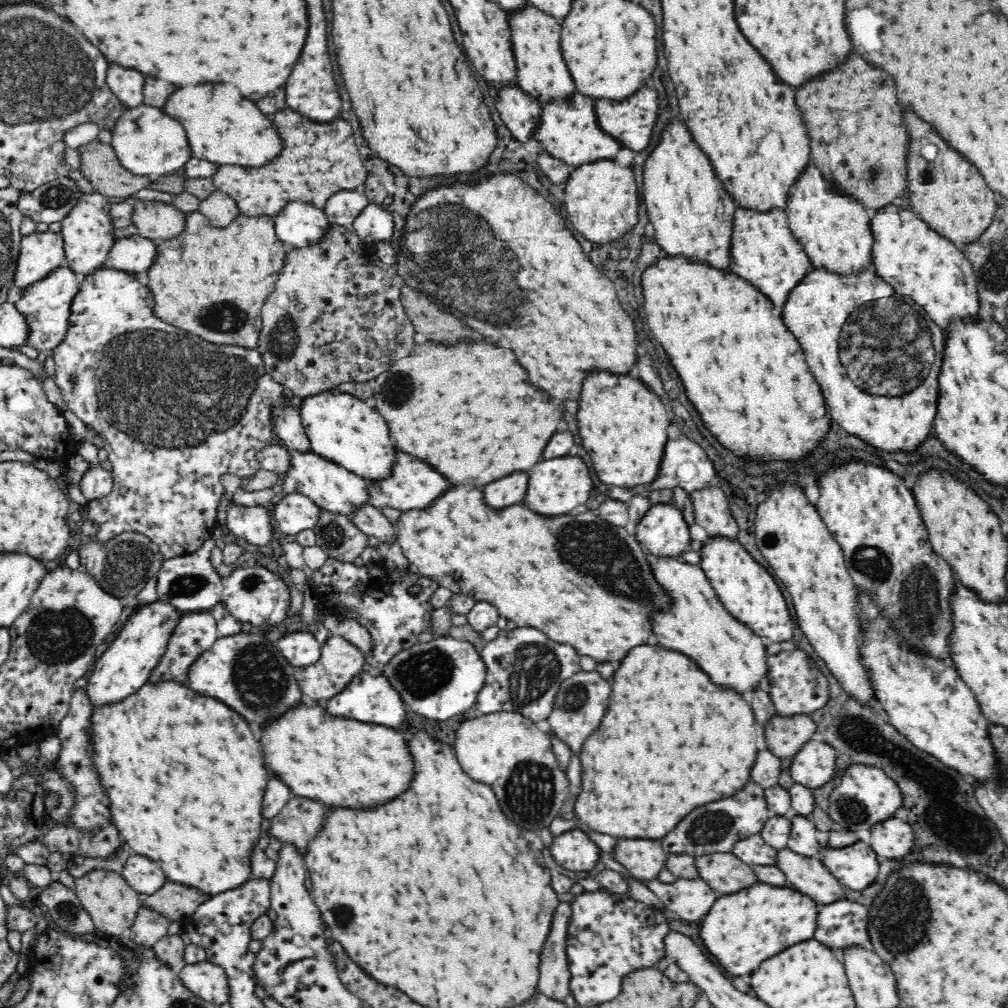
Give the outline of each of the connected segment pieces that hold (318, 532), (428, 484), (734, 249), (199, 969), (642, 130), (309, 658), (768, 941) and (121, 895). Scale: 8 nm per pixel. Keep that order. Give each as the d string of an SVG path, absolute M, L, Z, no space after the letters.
M321 510L319 521L313 528L317 545L324 549L329 558L343 563L352 563L368 544L368 536L355 522L342 515Z
M398 453L395 464L394 476L378 482L368 481L370 484L371 502L377 508L388 506L400 512L427 511L438 499L452 488L452 482L448 482L442 474L432 470L428 464L424 464L418 458Z
M735 203L737 208L730 228L732 242L728 250L730 270L762 288L762 292L774 304L783 304L790 290L812 268L812 259L789 227L785 207L758 211Z
M208 960L186 964L179 977L187 989L210 1004L219 1006L230 1000L230 981L225 968L219 964Z
M640 88L638 92L634 92L634 96L628 96L620 102L596 98L594 100L594 112L596 112L598 126L604 132L614 136L614 140L622 142L622 146L638 152L648 144L648 138L650 138L650 132L652 132L652 126L656 120L656 112L658 112L658 96L650 88Z
M295 632L284 635L276 646L293 667L312 666L322 658L322 646L312 633Z
M760 882L744 892L720 898L702 918L699 932L706 950L734 976L752 974L766 958L792 944L810 940L816 928L816 908L808 896Z
M95 870L86 876L76 879L74 889L82 906L88 911L95 929L106 935L121 935L134 924L143 906L142 894L134 890L121 873L106 870Z

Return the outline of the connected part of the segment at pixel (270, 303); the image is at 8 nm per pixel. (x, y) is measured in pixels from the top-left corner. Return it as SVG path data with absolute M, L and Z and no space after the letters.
M331 225L330 232L326 234L325 239L320 244L289 253L285 267L278 284L276 284L277 289L268 295L266 304L262 308L264 322L256 349L262 354L265 371L282 386L285 386L296 399L303 400L306 397L323 393L343 382L368 382L376 379L392 368L397 360L405 359L414 353L417 345L414 342L414 334L417 330L401 299L402 289L407 286L406 282L400 277L397 265L389 265L380 260L376 254L375 245L362 240L353 228Z

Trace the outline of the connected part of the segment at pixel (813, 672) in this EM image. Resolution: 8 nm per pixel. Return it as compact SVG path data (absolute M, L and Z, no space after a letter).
M801 649L784 650L776 656L770 656L770 672L768 684L772 702L776 704L780 716L812 715L816 710L824 708L830 700L830 682L826 676L816 668L817 664L810 662L810 656Z

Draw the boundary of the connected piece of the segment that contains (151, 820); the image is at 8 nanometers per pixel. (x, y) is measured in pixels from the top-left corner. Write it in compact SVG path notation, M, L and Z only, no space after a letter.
M164 682L158 686L146 684L138 692L122 700L121 703L92 711L92 732L96 732L93 736L96 768L107 793L110 795L110 808L115 828L119 831L121 838L132 847L135 854L150 856L154 862L158 862L158 866L164 870L168 880L196 888L206 896L216 896L220 892L234 890L252 879L252 854L258 848L260 834L262 834L262 822L264 822L262 798L264 798L264 790L268 784L268 768L266 768L262 746L260 746L260 742L256 742L250 726L234 710L226 708L222 702L210 700L206 696L198 696L198 692L174 682Z

